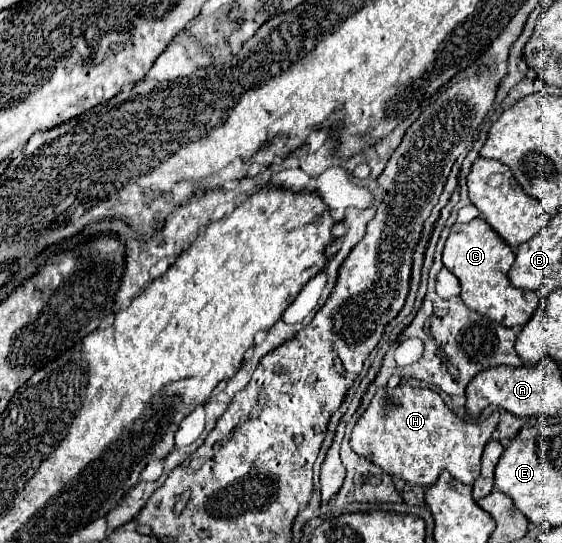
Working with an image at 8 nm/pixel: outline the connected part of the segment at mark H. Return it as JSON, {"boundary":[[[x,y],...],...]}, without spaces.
{"boundary":[[[398,385],[394,389],[384,387],[376,391],[370,407],[364,411],[364,415],[358,419],[358,423],[352,429],[350,445],[358,455],[370,459],[374,465],[384,469],[388,475],[400,477],[402,481],[412,483],[412,485],[432,487],[438,481],[442,471],[450,471],[456,481],[464,485],[472,485],[472,481],[478,479],[480,475],[480,457],[496,425],[498,425],[498,411],[494,411],[492,415],[488,415],[486,419],[478,423],[468,423],[460,419],[458,415],[454,415],[436,391],[418,389],[410,385]]]}

